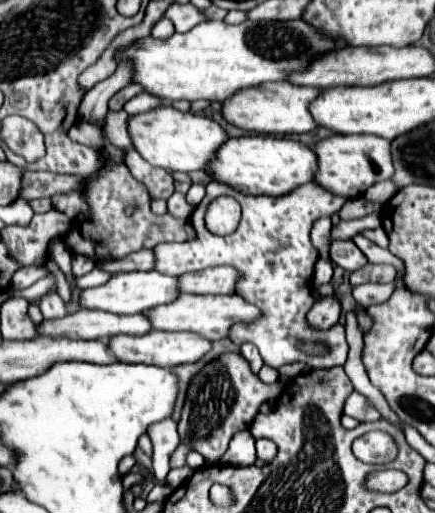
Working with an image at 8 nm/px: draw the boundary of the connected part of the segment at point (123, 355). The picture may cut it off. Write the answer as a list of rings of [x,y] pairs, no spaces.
[[[148,331],[144,335],[114,335],[108,341],[108,351],[122,363],[144,363],[156,367],[174,367],[180,363],[192,363],[210,351],[212,343],[200,335],[192,333],[166,333]]]

